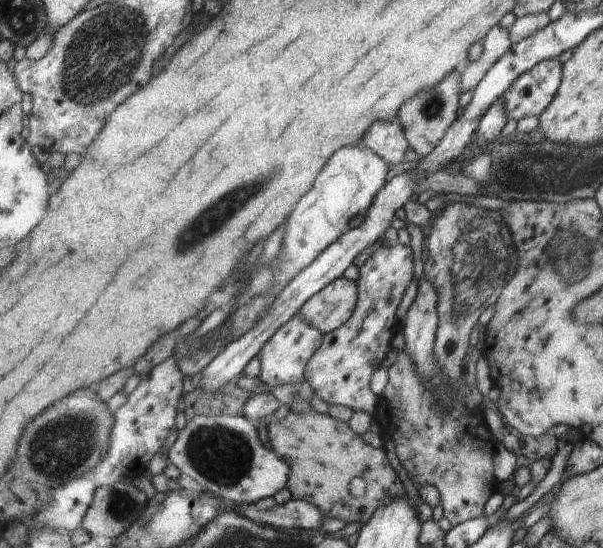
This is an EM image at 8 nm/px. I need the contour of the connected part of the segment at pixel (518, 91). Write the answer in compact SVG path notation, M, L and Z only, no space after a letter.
M547 59L520 76L506 92L509 122L543 114L552 104L564 77L564 65L558 59Z

